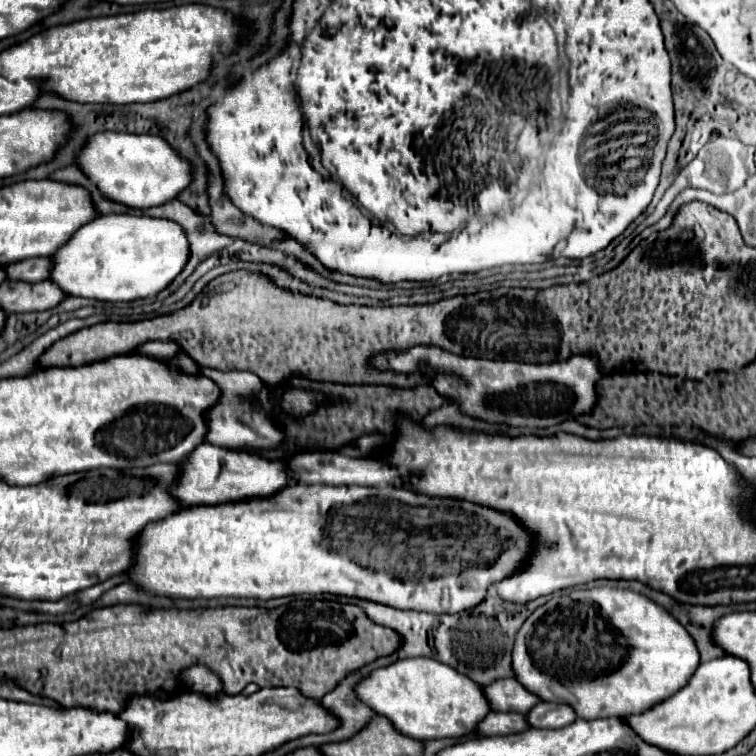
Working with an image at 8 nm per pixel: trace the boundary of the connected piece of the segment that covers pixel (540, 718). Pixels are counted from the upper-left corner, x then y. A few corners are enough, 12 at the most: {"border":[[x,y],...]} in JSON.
{"border":[[542,702],[528,712],[532,728],[572,724],[570,706]]}

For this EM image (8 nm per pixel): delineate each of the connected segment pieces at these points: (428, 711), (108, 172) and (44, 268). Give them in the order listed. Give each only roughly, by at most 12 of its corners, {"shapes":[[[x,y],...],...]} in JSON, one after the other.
{"shapes":[[[436,658],[398,660],[360,700],[416,740],[476,734],[480,684]],[[100,132],[78,166],[132,208],[176,200],[192,164],[154,134]],[[52,258],[8,264],[10,280],[40,282],[50,276]]]}

